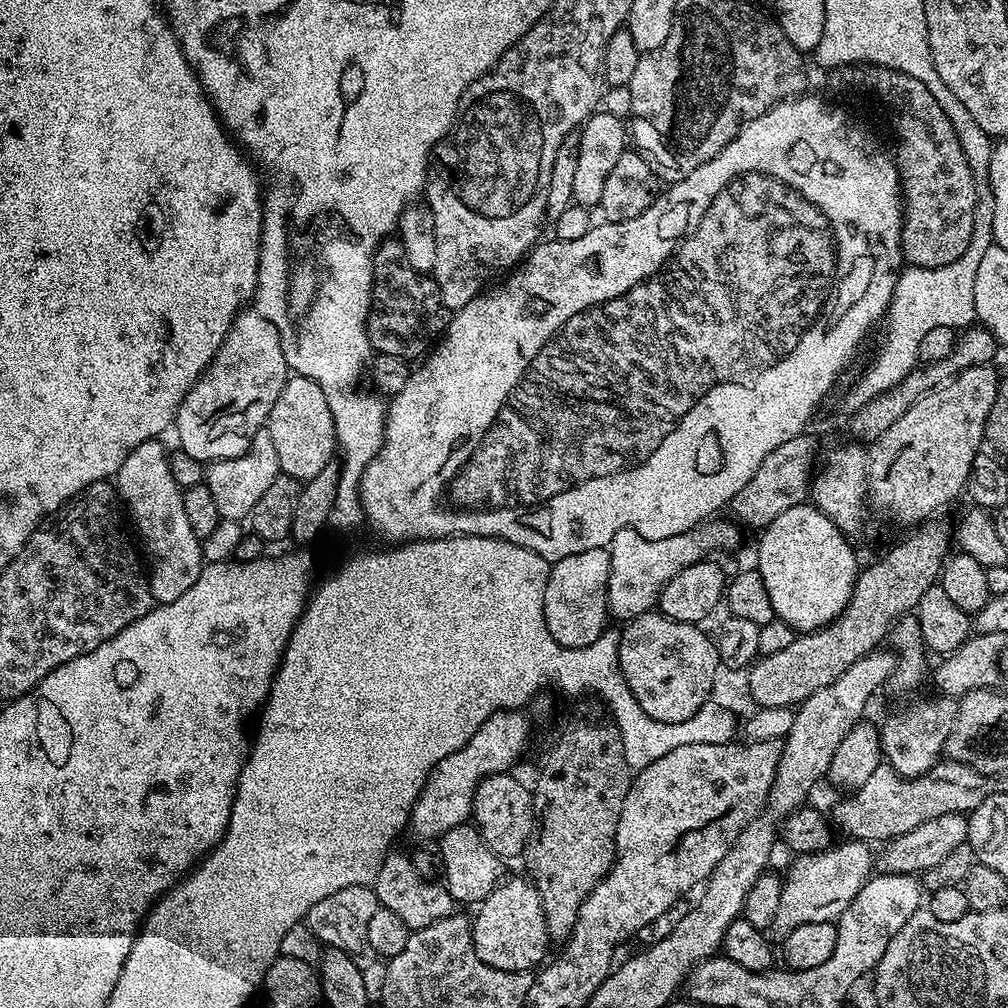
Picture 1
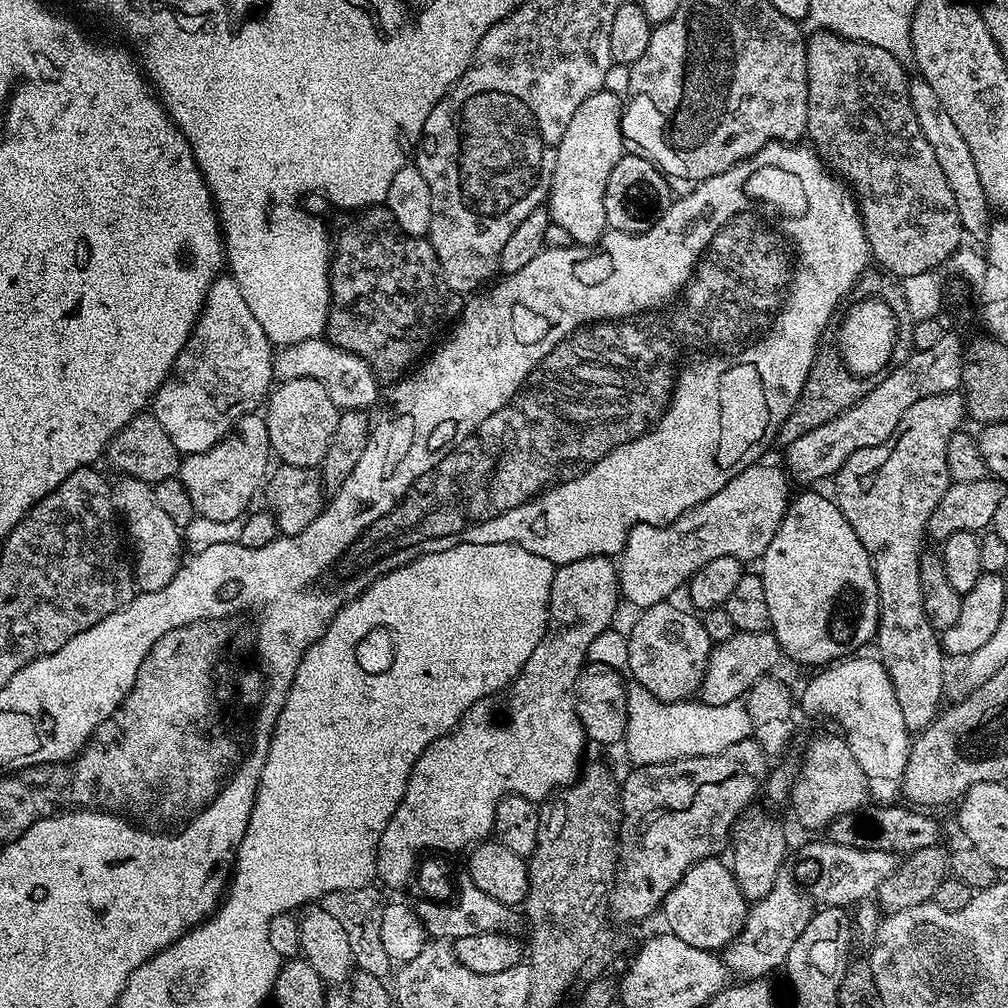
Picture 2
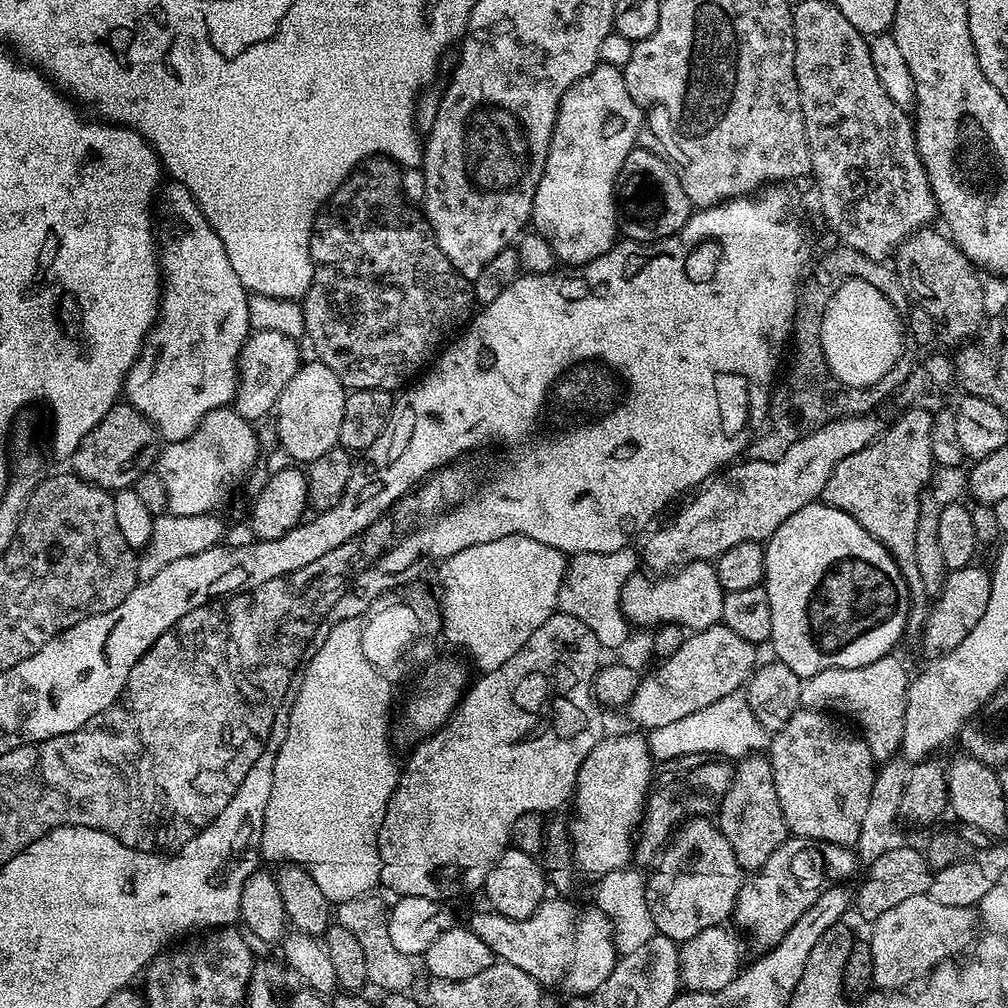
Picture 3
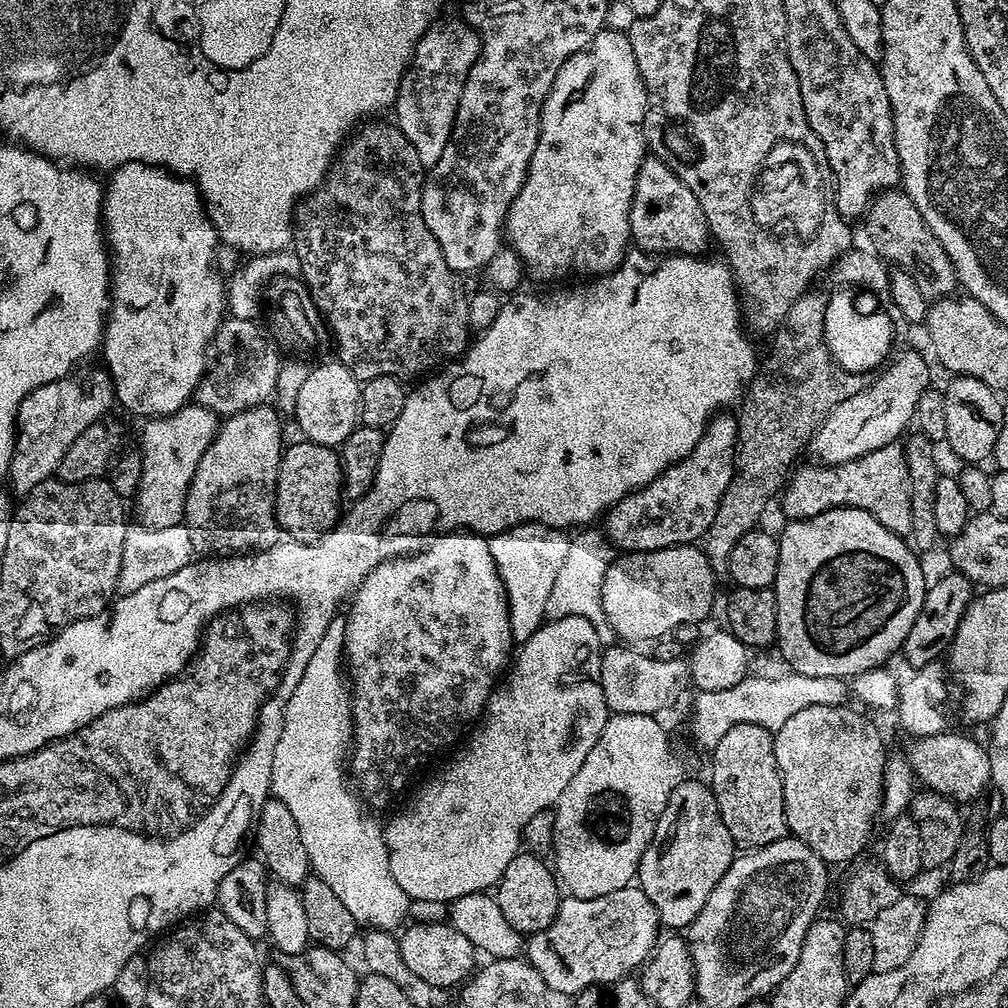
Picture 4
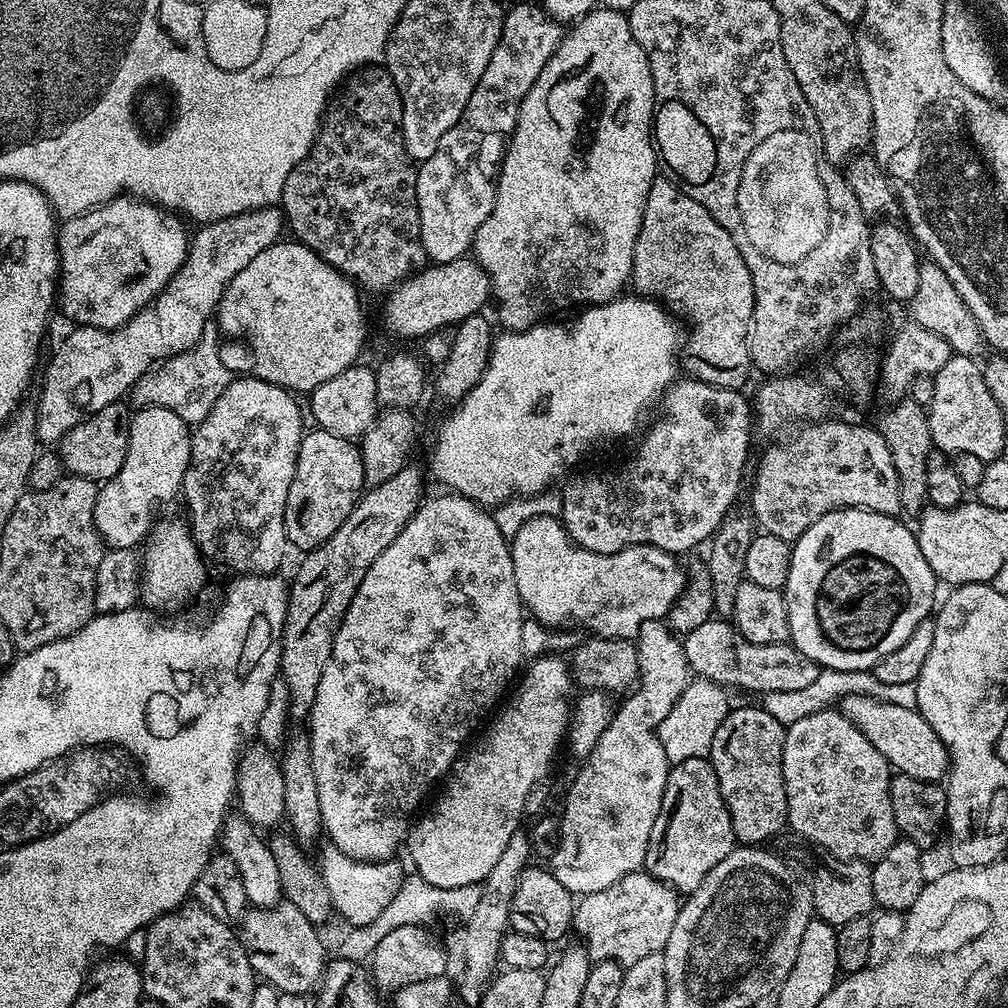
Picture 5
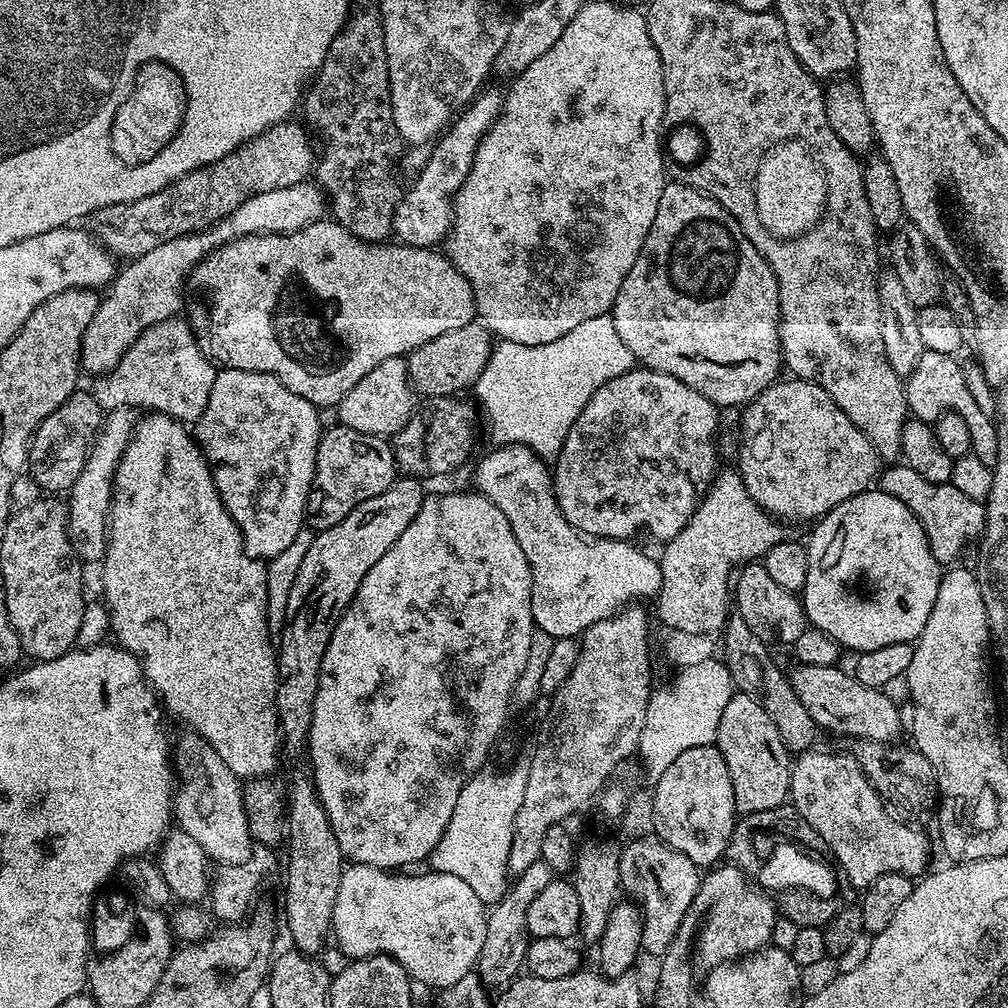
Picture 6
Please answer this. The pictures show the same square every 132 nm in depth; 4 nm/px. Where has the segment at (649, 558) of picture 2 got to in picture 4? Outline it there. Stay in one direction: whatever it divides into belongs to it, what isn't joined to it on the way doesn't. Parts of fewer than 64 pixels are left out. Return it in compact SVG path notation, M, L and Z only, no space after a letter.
M904 352L892 362L879 373L881 376L873 384L871 381L861 392L854 394L854 398L838 402L838 406L830 410L810 441L810 452L816 455L813 457L819 463L850 462L862 454L870 454L870 450L897 443L909 431L908 424L910 428L916 415L918 398L922 398L930 386L928 364L916 352Z

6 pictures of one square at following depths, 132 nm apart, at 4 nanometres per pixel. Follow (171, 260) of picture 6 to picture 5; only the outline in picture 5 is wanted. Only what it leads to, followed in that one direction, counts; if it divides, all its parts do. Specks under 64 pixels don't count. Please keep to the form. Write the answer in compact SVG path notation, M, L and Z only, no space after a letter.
M273 206L270 208L255 208L252 212L243 212L237 216L231 216L230 218L222 218L221 220L215 220L213 224L203 225L199 229L200 233L191 237L188 246L188 257L184 260L184 265L178 270L178 274L174 274L174 278L168 283L161 292L158 293L155 300L152 303L147 304L138 314L134 314L134 318L130 318L121 326L121 328L113 328L111 330L107 328L90 328L87 326L73 327L73 332L65 338L60 344L60 349L52 358L52 362L48 368L48 374L44 378L44 394L40 400L40 408L38 407L38 421L36 424L36 430L38 440L41 445L52 446L57 442L63 441L64 435L67 434L71 428L78 426L82 421L88 419L89 416L94 416L96 413L101 412L106 406L115 404L125 399L124 395L131 393L136 387L136 381L149 371L157 362L163 362L168 359L169 356L177 356L182 354L186 350L190 350L200 341L200 335L204 333L204 328L213 319L214 313L217 308L220 307L220 299L222 294L226 290L226 286L234 278L234 274L238 274L242 271L249 262L254 262L254 258L258 258L258 254L262 254L262 250L266 250L271 244L277 243L281 239L280 231L285 231L286 219L283 211L279 207Z

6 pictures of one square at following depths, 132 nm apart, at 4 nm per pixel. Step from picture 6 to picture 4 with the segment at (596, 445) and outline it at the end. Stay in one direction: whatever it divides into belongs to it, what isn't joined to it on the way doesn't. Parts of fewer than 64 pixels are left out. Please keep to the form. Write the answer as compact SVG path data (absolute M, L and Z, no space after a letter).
M717 414L684 460L670 466L654 482L619 500L605 513L604 533L622 552L653 552L683 547L703 539L713 524L721 498L736 474L737 417Z

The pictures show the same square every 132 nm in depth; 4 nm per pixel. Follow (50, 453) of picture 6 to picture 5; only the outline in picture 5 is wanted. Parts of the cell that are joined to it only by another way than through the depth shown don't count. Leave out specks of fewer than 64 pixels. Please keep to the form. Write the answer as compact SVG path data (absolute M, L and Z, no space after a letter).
M117 402L106 406L101 412L89 416L64 435L58 452L63 459L65 469L71 475L103 482L114 479L118 470L122 470L130 446L130 426L134 415L133 409L128 409L126 405L127 403Z

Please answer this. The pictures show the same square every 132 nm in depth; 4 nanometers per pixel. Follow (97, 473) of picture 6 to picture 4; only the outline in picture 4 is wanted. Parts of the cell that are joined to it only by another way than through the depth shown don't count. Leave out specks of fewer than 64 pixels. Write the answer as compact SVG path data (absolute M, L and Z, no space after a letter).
M189 402L174 414L169 416L154 416L147 421L144 433L140 436L138 451L142 462L142 478L140 489L137 490L134 503L136 503L136 516L145 528L162 530L163 527L174 527L184 518L186 494L190 490L190 482L194 478L194 470L198 470L198 462L202 462L202 454L210 446L216 436L218 417L208 408L202 408L195 402Z

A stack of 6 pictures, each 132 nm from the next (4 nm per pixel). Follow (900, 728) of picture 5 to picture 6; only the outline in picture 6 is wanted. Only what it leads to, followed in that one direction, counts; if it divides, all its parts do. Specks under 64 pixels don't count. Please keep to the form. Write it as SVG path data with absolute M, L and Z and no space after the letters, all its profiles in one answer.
M800 664L790 672L790 683L798 702L806 706L810 718L814 718L817 729L837 732L840 736L857 736L860 740L892 740L900 732L900 712L887 695L887 691L862 686L851 671L843 672L840 666Z

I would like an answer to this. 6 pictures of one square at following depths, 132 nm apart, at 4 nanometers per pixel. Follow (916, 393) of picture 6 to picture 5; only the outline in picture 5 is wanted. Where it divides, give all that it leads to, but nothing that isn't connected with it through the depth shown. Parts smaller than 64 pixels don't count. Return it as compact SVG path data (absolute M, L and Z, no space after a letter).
M953 355L942 370L936 372L934 398L926 406L933 445L952 456L974 454L985 462L1001 459L1004 448L1002 411L994 402L983 378L983 367L971 356Z

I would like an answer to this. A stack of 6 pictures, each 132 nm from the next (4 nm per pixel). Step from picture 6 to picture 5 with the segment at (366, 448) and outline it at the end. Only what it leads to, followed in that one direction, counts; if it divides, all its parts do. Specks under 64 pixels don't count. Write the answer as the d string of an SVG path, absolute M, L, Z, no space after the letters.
M319 426L305 431L298 462L294 470L294 482L290 482L290 494L286 494L286 534L293 549L311 550L322 546L342 522L354 510L365 491L364 466L359 447L349 437L330 434Z

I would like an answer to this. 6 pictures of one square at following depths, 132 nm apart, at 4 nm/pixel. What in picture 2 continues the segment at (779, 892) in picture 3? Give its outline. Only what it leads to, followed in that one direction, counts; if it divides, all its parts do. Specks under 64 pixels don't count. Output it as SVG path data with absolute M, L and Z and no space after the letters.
M821 838L801 850L800 861L794 864L794 875L813 901L833 908L848 908L875 897L882 882L894 874L897 863L898 856L886 850L856 849Z

